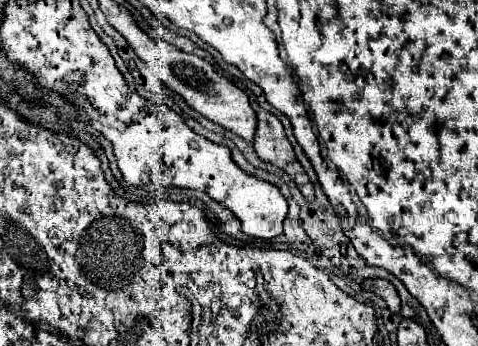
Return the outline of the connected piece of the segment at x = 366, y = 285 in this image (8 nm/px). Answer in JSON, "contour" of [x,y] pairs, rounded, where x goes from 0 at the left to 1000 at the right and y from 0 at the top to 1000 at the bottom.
{"contour":[[[797,803],[764,809],[759,815],[759,838],[785,844],[789,855],[797,855],[810,873],[810,884],[814,884],[818,902],[835,902],[835,850],[831,850],[826,827],[814,809],[797,809]]]}

